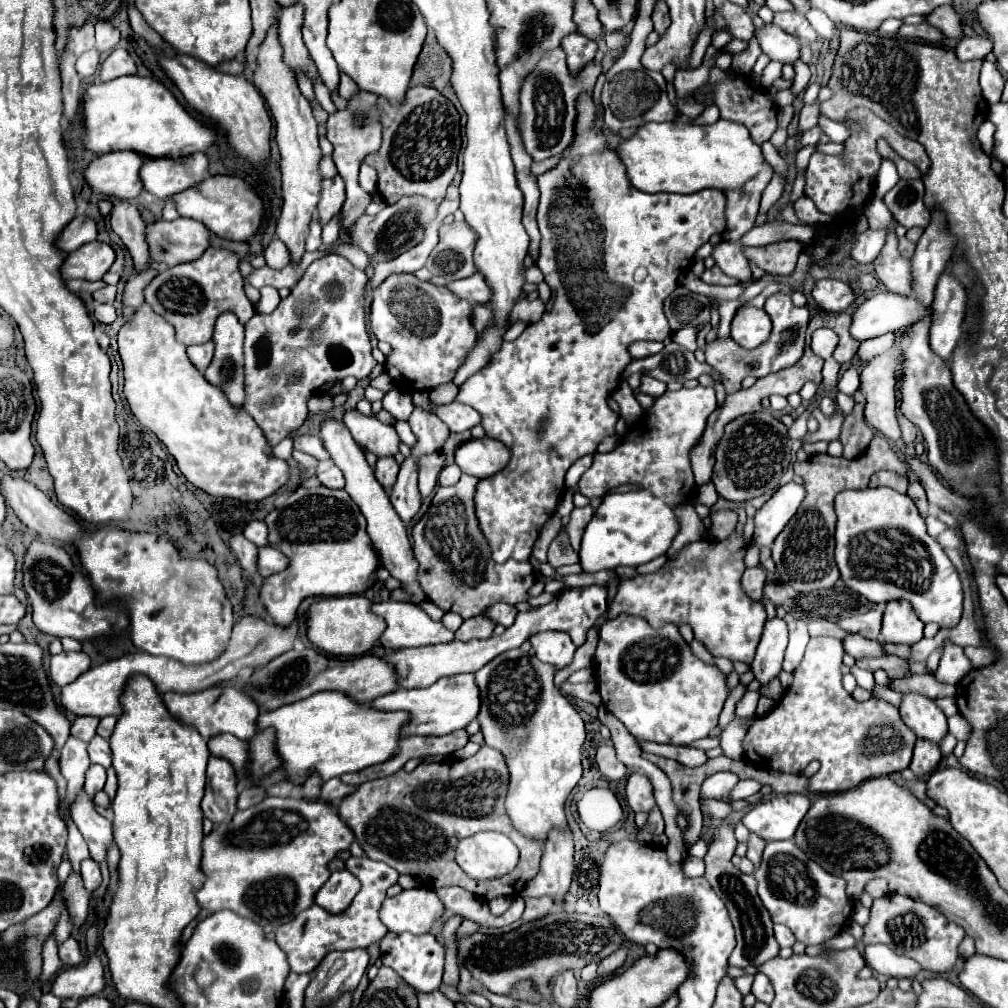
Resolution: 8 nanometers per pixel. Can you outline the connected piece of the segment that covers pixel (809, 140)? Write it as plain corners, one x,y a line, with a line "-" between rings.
814,126
814,128
810,128
810,130
806,130
806,132
802,134
800,144
802,144
802,146
804,146
804,144
818,144
818,140
820,140
822,134
824,134
822,128
820,128
820,126

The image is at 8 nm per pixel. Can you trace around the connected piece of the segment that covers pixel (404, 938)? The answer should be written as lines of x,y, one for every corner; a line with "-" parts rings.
388,932
380,942
380,960
384,966
398,972
398,976
402,976
418,992
430,992
442,984
444,946
438,944
438,940
432,934
414,936
408,932
404,932
404,934

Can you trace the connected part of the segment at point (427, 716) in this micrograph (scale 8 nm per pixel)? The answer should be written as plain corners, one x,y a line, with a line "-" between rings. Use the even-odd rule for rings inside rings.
456,674
448,678
440,678
436,684
428,688
398,688
396,692
384,694
370,702
370,706
380,710
404,710
410,712
410,722
402,728
402,736
420,734
420,736
442,736
460,728
466,728
480,710
480,690
476,686
474,674

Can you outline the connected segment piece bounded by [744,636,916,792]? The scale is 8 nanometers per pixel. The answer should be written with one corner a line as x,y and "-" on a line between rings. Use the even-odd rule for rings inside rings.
830,636
810,638
804,660
794,670
794,682
784,692
782,700
778,702
778,708
774,708
770,714
762,718
756,718
752,728
746,732
744,754
754,766
764,764
778,772
800,774
812,760
818,760
820,772
816,772
808,780
810,792
846,792
856,788
860,782
868,778
900,772
910,766
916,734
902,722
898,708
892,706
890,702
874,698
870,698
868,702
858,702
852,698
852,694
848,694
842,688
842,674
840,674
842,656
844,648
838,638

